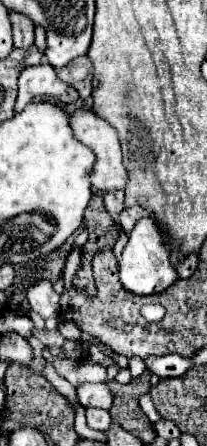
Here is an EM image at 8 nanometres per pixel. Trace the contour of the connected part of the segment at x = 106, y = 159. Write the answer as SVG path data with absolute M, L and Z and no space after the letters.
M78 109L72 113L72 129L76 139L80 139L86 147L90 147L96 155L96 163L94 163L94 171L92 171L92 187L96 193L106 193L106 191L114 191L114 189L124 189L128 183L128 171L124 167L124 159L120 153L120 141L116 131L102 119L98 119L92 111L84 111Z

